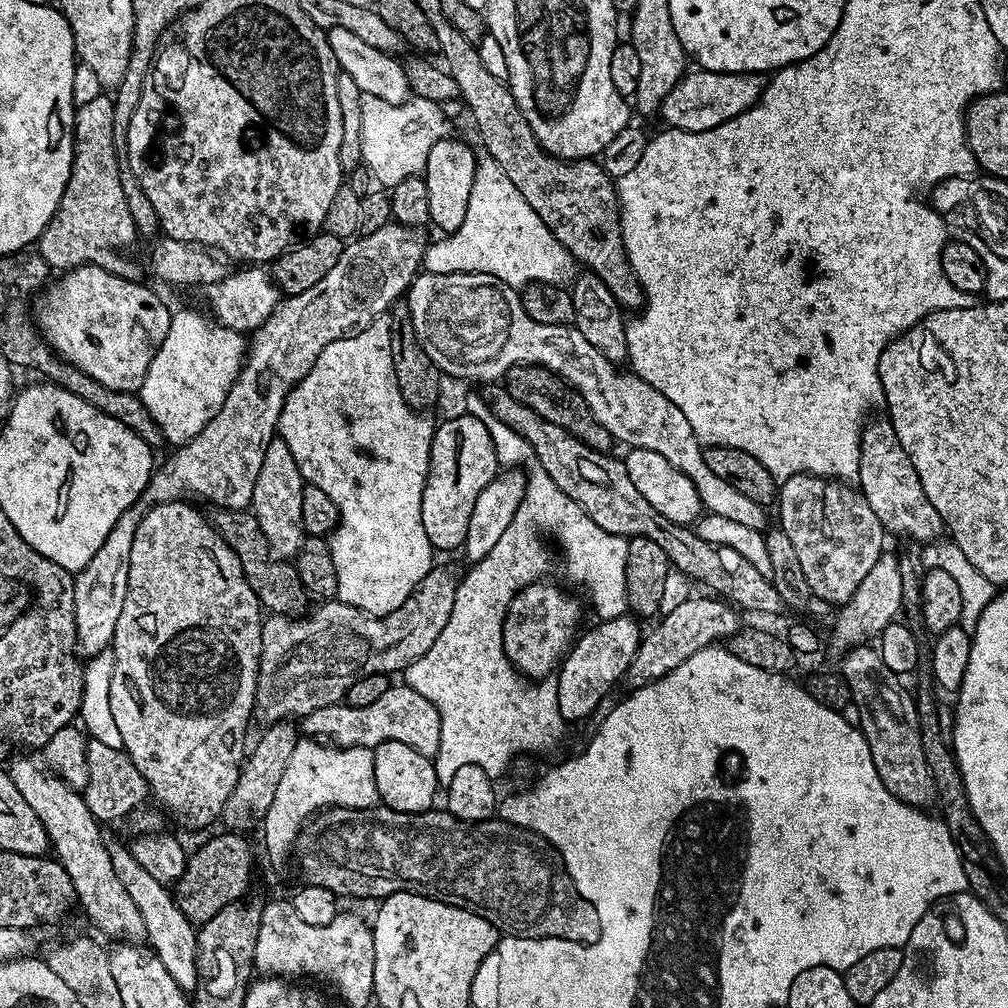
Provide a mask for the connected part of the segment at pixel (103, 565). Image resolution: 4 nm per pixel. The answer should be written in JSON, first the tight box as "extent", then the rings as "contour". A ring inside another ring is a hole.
{"extent":[74,506,141,658],"contour":[[[133,506],[118,518],[114,530],[106,534],[106,542],[98,546],[98,554],[74,579],[74,614],[76,615],[76,651],[81,657],[91,658],[100,652],[109,651],[114,638],[114,626],[118,626],[118,614],[122,614],[122,602],[126,598],[128,571],[130,570],[130,546],[138,530],[141,509]]]}

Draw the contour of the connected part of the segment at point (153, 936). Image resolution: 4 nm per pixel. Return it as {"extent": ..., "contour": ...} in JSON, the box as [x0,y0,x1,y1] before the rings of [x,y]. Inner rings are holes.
{"extent":[107,839,198,994],"contour":[[[109,839],[107,846],[110,858],[114,862],[114,874],[118,874],[118,882],[126,886],[126,894],[134,898],[134,906],[138,906],[138,912],[142,914],[147,943],[162,962],[162,966],[170,970],[170,978],[178,982],[180,989],[189,994],[195,993],[198,982],[197,929],[186,918],[186,914],[182,914],[182,910],[176,904],[175,895],[165,885],[160,884],[158,878],[153,878],[144,867],[138,866],[138,858],[134,858],[127,843],[119,844],[118,841]]]}

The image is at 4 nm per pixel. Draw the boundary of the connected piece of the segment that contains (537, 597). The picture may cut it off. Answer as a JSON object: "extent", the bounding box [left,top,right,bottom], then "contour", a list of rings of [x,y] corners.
{"extent":[504,582,581,678],"contour":[[[537,582],[522,589],[508,604],[508,619],[504,621],[504,649],[508,660],[517,672],[528,678],[551,677],[581,627],[579,602],[548,583]]]}

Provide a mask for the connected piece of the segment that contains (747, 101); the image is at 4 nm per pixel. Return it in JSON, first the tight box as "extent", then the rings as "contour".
{"extent":[659,71,766,132],"contour":[[[689,71],[660,105],[659,119],[664,119],[669,129],[677,128],[683,132],[714,130],[714,126],[722,126],[722,122],[760,103],[766,80],[759,72],[695,71]]]}

